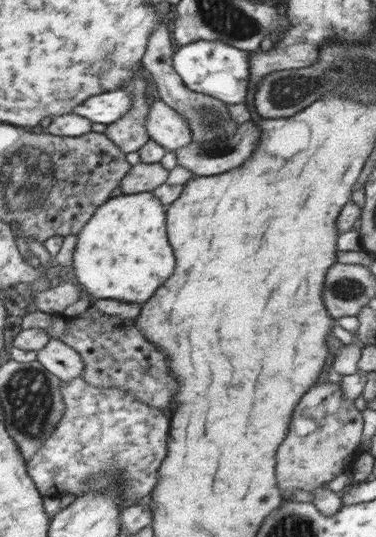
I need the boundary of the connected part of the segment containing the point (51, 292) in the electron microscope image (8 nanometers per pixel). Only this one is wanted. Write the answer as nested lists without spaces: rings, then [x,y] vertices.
[[[64,282],[54,288],[36,288],[34,302],[37,308],[51,316],[65,311],[69,306],[82,302],[80,290],[72,282]]]

